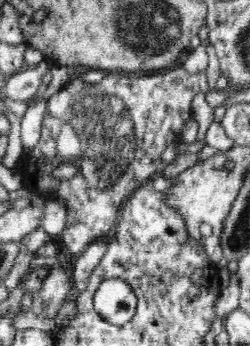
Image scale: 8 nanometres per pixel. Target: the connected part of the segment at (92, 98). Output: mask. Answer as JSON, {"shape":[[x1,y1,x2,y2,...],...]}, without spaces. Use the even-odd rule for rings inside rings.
{"shape":[[216,51,210,52,210,66,198,76,188,73,181,65,164,74,152,76,123,76,118,72,106,72,100,82,84,84,70,77,66,86,48,98,44,114,42,134,38,144,24,155,25,160,19,169,22,186,31,192,48,196,51,200,64,203,67,221,63,232,57,237,60,248,71,258,78,257,86,248,114,229,114,222,120,204,140,186,150,183,164,168,162,152,176,142,183,132,184,124,192,116,192,100,196,94,206,93,216,86,220,78,220,61],[71,162,78,167,76,176,68,180,57,180,51,172,59,163]]}

